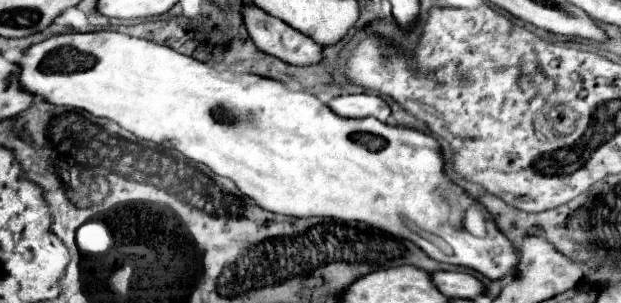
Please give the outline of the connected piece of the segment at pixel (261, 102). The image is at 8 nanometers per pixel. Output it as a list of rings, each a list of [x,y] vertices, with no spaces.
[[[114,30],[52,36],[30,46],[18,64],[22,68],[20,82],[24,90],[40,94],[52,104],[82,108],[92,116],[114,120],[142,140],[178,150],[188,160],[206,164],[214,174],[234,180],[248,198],[266,210],[298,218],[328,216],[366,222],[414,240],[434,260],[472,268],[490,280],[516,272],[518,252],[498,232],[488,212],[484,212],[488,218],[484,222],[483,215],[468,210],[474,206],[474,200],[444,176],[438,142],[418,130],[386,126],[374,118],[346,120],[332,114],[310,92],[288,90],[276,80],[254,74],[240,76],[216,70],[208,62],[194,60],[168,46]]]

